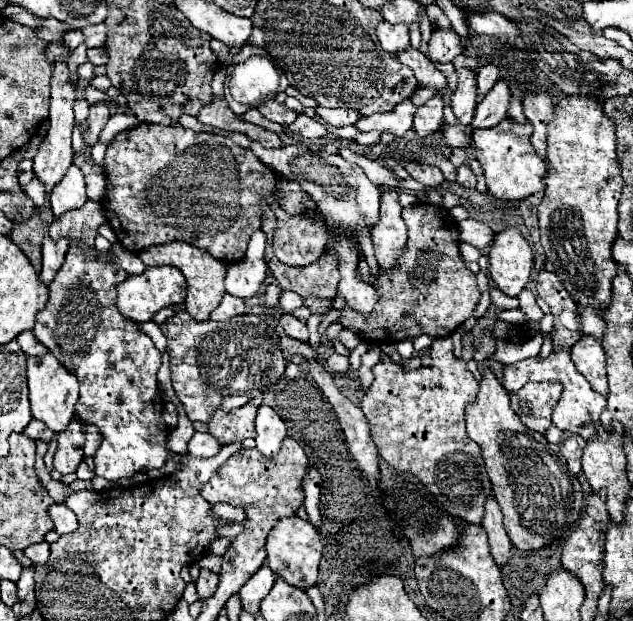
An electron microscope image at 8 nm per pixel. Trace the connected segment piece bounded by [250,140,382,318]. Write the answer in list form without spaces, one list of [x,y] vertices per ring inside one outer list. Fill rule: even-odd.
[[[250,142],[250,150],[274,172],[278,172],[282,178],[296,180],[316,202],[318,210],[326,218],[326,224],[330,228],[330,236],[334,242],[334,252],[338,260],[338,296],[346,300],[350,308],[360,312],[364,318],[368,318],[374,310],[374,304],[378,302],[378,292],[372,284],[366,284],[360,278],[358,262],[362,258],[360,252],[360,240],[358,240],[358,224],[362,220],[368,222],[368,228],[374,226],[378,220],[378,208],[380,208],[380,194],[382,186],[370,182],[370,178],[364,174],[364,170],[348,160],[344,160],[340,154],[326,154],[326,152],[312,152],[306,144],[288,144],[282,148],[264,148],[260,142]]]

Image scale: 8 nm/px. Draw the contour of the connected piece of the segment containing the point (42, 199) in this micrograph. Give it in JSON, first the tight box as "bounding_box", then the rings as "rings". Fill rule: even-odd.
{"bounding_box":[24,178,46,210],"rings":[[[34,178],[34,180],[30,182],[30,188],[24,188],[24,192],[26,192],[26,196],[34,202],[34,206],[36,206],[38,210],[44,208],[44,204],[46,204],[46,190],[42,188],[42,184],[40,184],[38,178]]]}

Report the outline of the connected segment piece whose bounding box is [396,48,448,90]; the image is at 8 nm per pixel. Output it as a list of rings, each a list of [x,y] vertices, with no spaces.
[[[410,48],[410,50],[400,52],[396,56],[402,60],[402,64],[406,64],[406,66],[410,66],[414,70],[414,74],[418,78],[418,84],[422,88],[434,88],[434,90],[448,88],[446,76],[420,50]]]

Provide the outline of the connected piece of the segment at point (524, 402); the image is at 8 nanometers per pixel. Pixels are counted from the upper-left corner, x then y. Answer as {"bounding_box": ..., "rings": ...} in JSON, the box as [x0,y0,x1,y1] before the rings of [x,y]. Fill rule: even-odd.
{"bounding_box":[510,382,562,434],"rings":[[[528,382],[518,392],[510,392],[510,406],[528,430],[546,434],[552,426],[552,408],[558,404],[562,384]]]}

